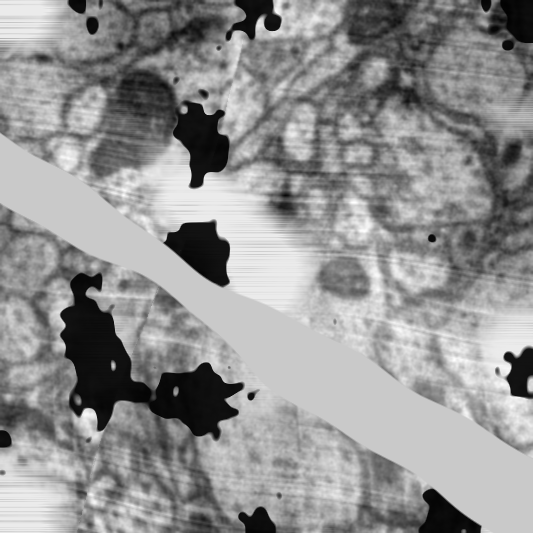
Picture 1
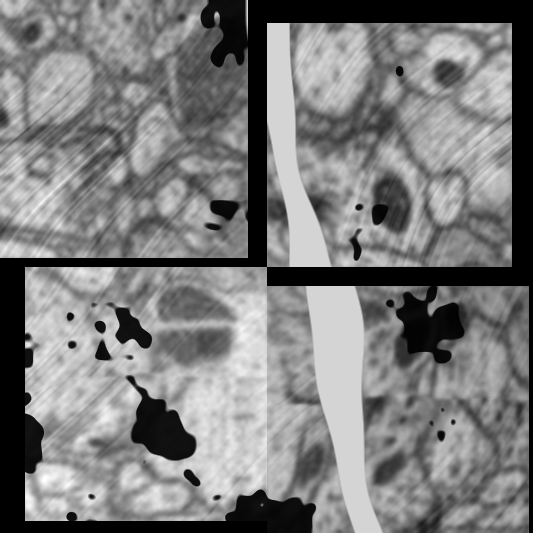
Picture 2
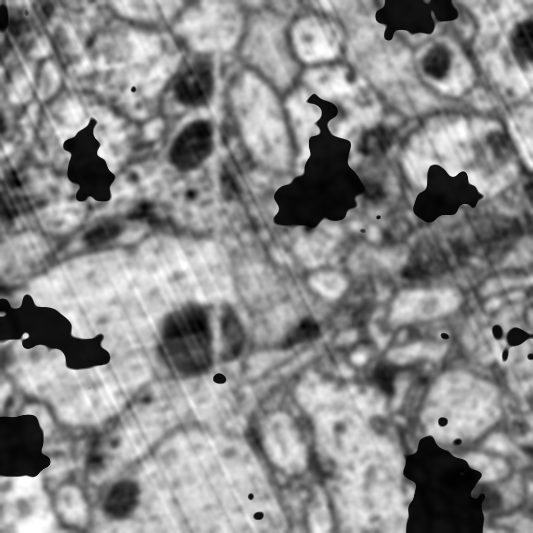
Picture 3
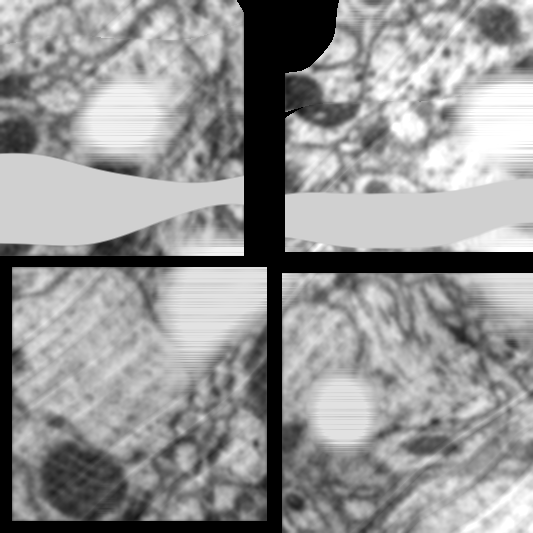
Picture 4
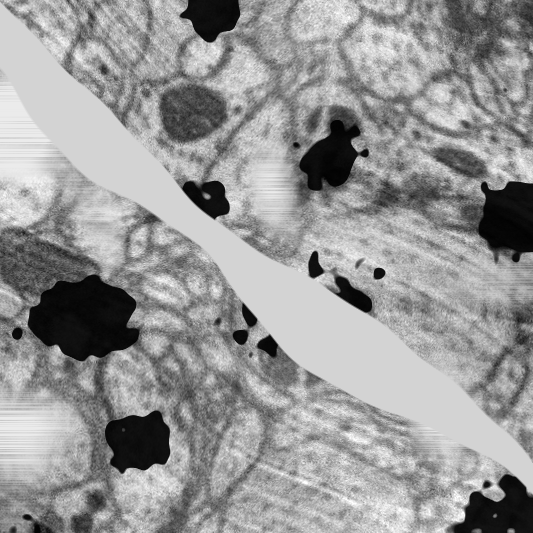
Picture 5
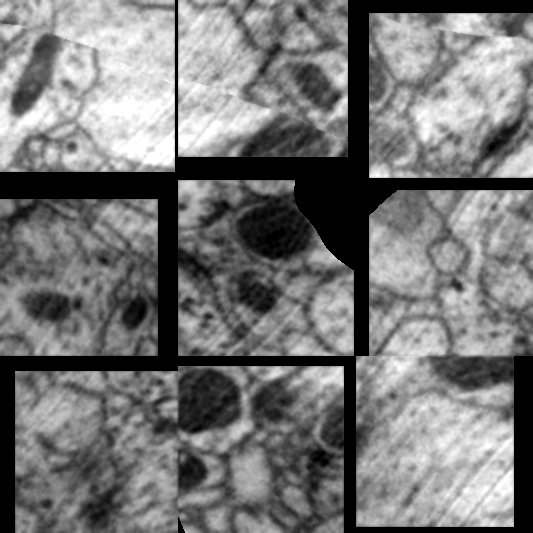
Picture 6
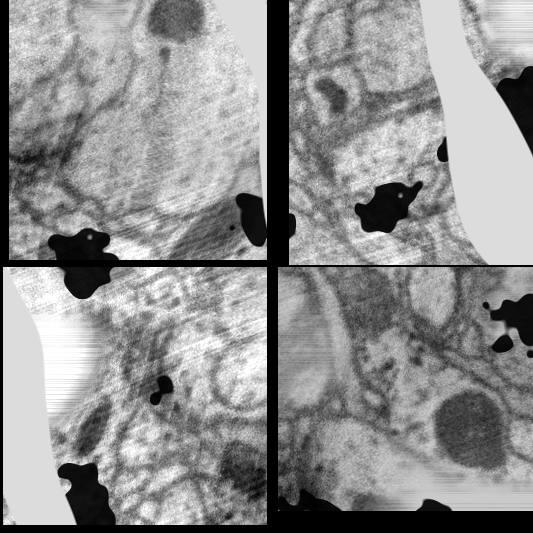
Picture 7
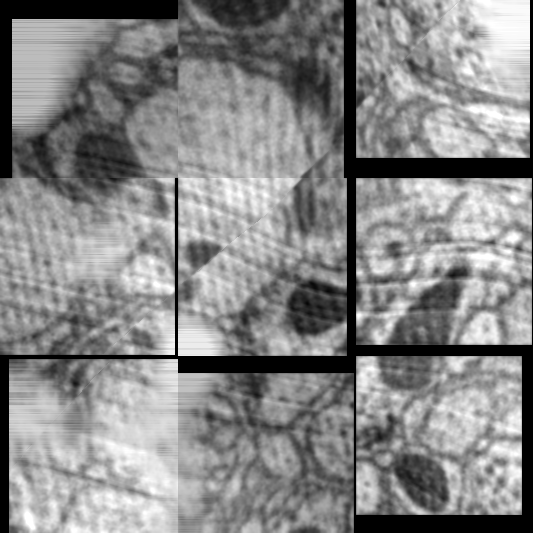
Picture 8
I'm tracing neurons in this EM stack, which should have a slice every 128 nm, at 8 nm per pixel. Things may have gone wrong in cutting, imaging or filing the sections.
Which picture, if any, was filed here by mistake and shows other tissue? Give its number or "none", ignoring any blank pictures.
none

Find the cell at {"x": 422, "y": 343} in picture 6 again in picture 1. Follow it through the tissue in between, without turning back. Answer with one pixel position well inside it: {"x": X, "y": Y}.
{"x": 84, "y": 116}

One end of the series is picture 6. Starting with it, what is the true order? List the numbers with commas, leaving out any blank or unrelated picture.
6, 4, 8, 1, 7, 5, 2, 3

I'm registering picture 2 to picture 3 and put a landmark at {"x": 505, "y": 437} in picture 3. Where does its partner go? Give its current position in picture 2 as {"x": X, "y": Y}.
{"x": 37, "y": 53}

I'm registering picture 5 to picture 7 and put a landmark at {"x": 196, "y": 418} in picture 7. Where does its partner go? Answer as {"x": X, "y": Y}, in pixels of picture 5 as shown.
{"x": 422, "y": 50}

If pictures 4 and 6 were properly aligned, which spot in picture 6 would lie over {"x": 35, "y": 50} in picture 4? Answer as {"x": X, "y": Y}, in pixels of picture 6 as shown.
{"x": 511, "y": 327}

